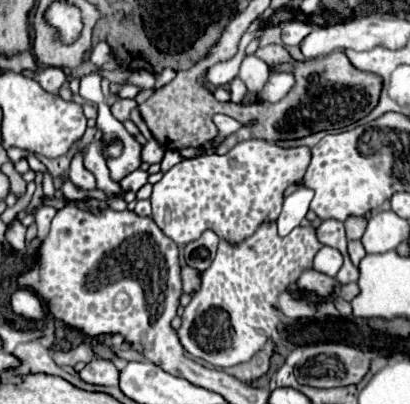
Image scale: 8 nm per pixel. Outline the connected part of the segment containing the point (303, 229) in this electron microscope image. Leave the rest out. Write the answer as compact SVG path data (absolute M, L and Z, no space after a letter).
M263 222L253 236L237 244L221 240L213 264L201 274L201 288L193 294L183 312L183 326L177 330L183 348L193 358L207 362L213 368L231 368L239 362L249 362L283 324L283 312L277 306L279 294L287 292L287 288L295 284L305 270L313 268L313 258L321 248L323 244L317 238L315 226L299 226L289 236L281 238L275 222Z

